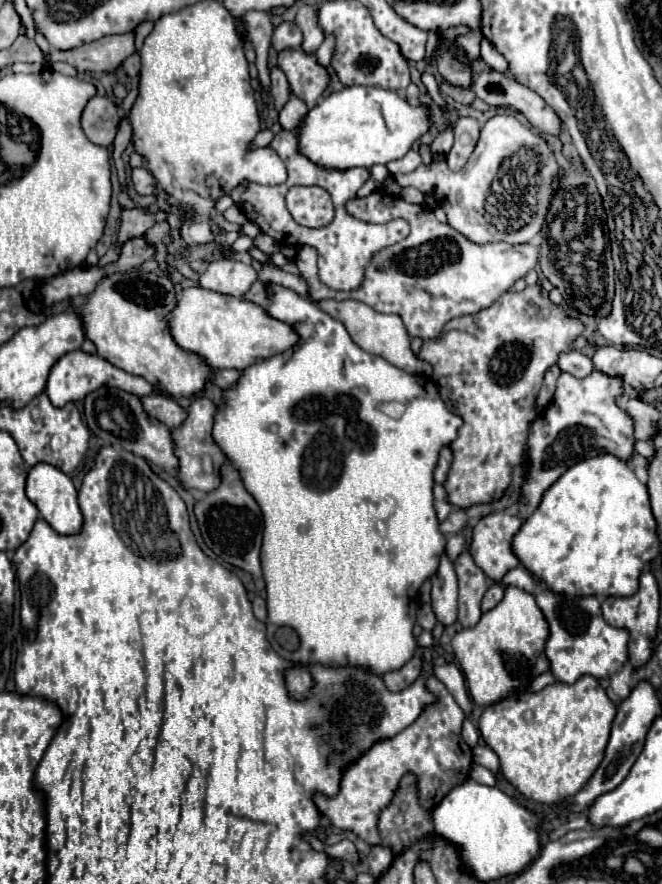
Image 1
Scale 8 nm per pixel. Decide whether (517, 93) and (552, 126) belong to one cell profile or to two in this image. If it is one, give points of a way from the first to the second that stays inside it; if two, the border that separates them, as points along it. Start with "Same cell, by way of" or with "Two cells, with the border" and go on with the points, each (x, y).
Same cell, by way of (531, 110)

